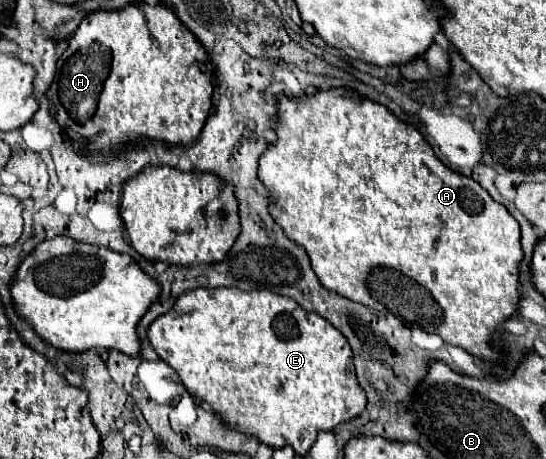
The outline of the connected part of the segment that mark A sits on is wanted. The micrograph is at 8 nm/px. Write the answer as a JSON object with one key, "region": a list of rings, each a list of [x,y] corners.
{"region":[[[333,88],[333,90],[319,90],[313,96],[305,98],[287,98],[279,96],[277,104],[279,112],[279,128],[277,128],[277,142],[269,144],[265,154],[259,158],[259,178],[271,192],[271,214],[285,230],[287,238],[301,244],[309,258],[315,274],[319,276],[321,284],[329,290],[335,290],[337,294],[343,294],[345,298],[353,302],[361,302],[369,308],[385,308],[385,312],[417,324],[421,330],[427,330],[429,334],[437,334],[443,338],[443,342],[459,346],[467,350],[469,354],[491,360],[495,364],[501,362],[501,354],[493,350],[491,336],[493,332],[501,332],[503,324],[519,312],[519,262],[523,260],[523,250],[519,242],[519,222],[507,212],[507,208],[499,202],[495,202],[487,190],[483,190],[473,178],[467,178],[451,168],[447,168],[433,152],[429,142],[421,136],[421,132],[415,126],[409,126],[401,122],[393,112],[389,112],[385,106],[371,102],[363,96],[359,96],[355,90],[349,88]]]}

